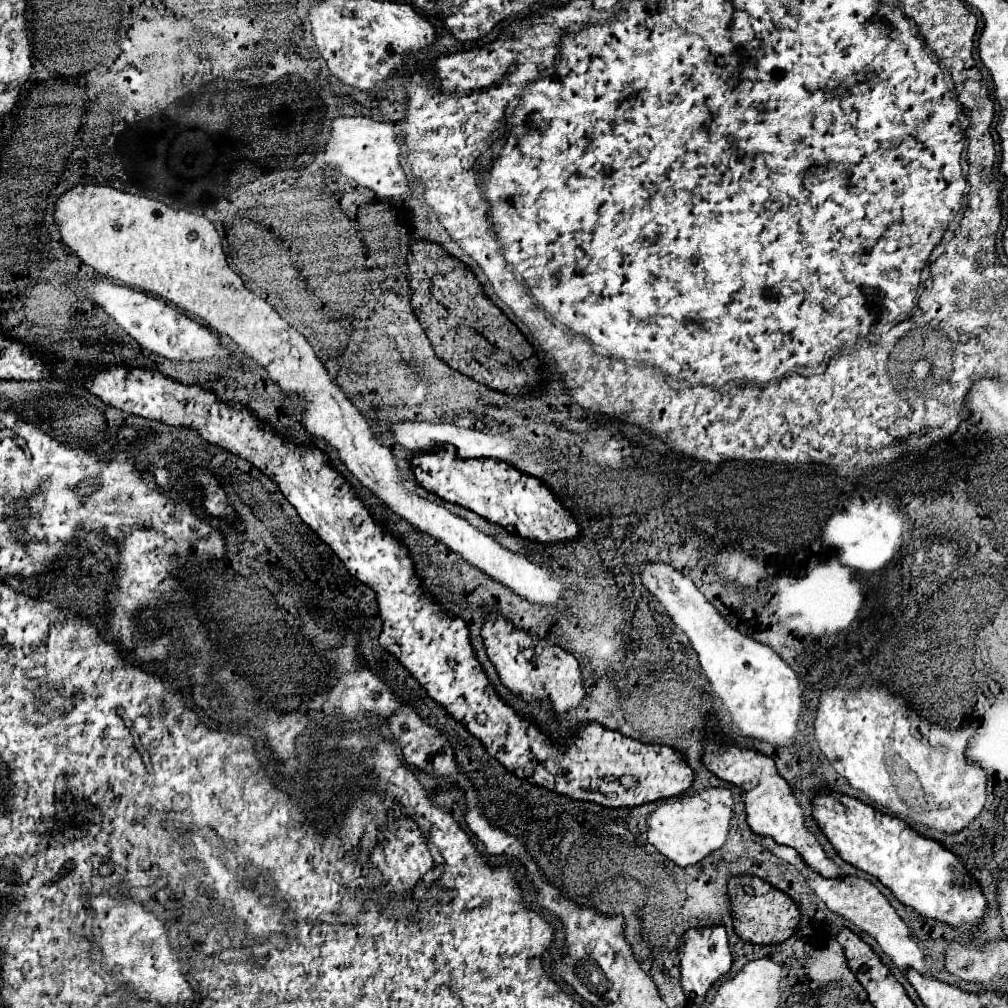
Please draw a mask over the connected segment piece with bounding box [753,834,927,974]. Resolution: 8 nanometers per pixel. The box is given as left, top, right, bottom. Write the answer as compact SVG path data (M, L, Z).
M753 834L753 840L759 842L763 848L771 850L775 856L787 860L789 864L793 864L809 882L809 886L815 890L815 894L827 904L827 908L835 914L841 914L845 916L847 920L851 920L857 928L865 930L869 936L873 936L879 946L883 948L883 952L893 960L893 964L899 968L899 970L907 970L907 968L915 968L917 972L921 974L927 974L927 968L925 968L925 954L919 950L919 946L913 942L911 934L909 934L909 928L905 926L905 922L897 916L897 912L893 910L893 906L887 902L887 898L867 880L863 878L857 878L857 876L843 876L843 878L823 878L821 874L817 874L813 868L809 868L803 858L797 854L797 850L793 848L787 848L787 846L781 846L777 842L773 842L771 838L761 838L759 834Z

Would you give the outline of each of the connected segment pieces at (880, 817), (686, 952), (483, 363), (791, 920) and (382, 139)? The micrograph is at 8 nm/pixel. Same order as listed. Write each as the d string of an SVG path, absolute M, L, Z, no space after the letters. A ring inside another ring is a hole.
M829 790L813 800L811 816L845 862L879 878L901 904L911 906L921 916L961 928L975 926L985 916L987 902L981 888L959 858L939 842L917 834L903 820L881 814L873 806L847 794L829 794Z
M705 926L705 928L689 928L685 932L683 944L679 948L681 960L681 986L687 996L687 1004L703 1004L709 986L729 972L731 968L731 952L727 946L727 934L723 926Z
M415 240L409 244L407 264L411 306L433 344L435 354L443 362L475 382L507 394L527 394L539 384L541 368L533 346L485 296L481 282L469 266L429 240ZM471 288L481 292L471 292Z
M733 876L727 882L731 916L735 932L753 944L779 944L785 942L799 924L799 910L795 902L781 890L757 876Z
M339 116L331 122L331 134L323 152L325 162L345 178L367 186L377 196L403 196L411 184L405 180L403 166L399 164L399 140L395 126L377 122L365 116Z

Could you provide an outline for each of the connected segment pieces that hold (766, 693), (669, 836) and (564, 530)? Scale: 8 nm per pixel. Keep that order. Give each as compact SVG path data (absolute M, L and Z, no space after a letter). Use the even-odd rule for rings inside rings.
M647 562L641 568L641 580L673 622L689 636L713 692L731 712L739 732L773 746L793 744L797 738L797 720L801 716L801 684L789 664L785 664L769 646L735 630L697 590L693 580L671 564Z
M705 788L693 796L661 800L649 814L649 842L677 866L691 866L725 844L733 814L733 796L727 788Z
M447 446L443 452L437 450L437 454L415 454L411 464L421 488L445 502L473 510L511 534L537 542L561 542L573 540L579 532L575 518L561 506L561 502L557 502L549 488L545 488L537 478L523 474L505 462L497 462L493 458L463 460L453 454L453 446Z

